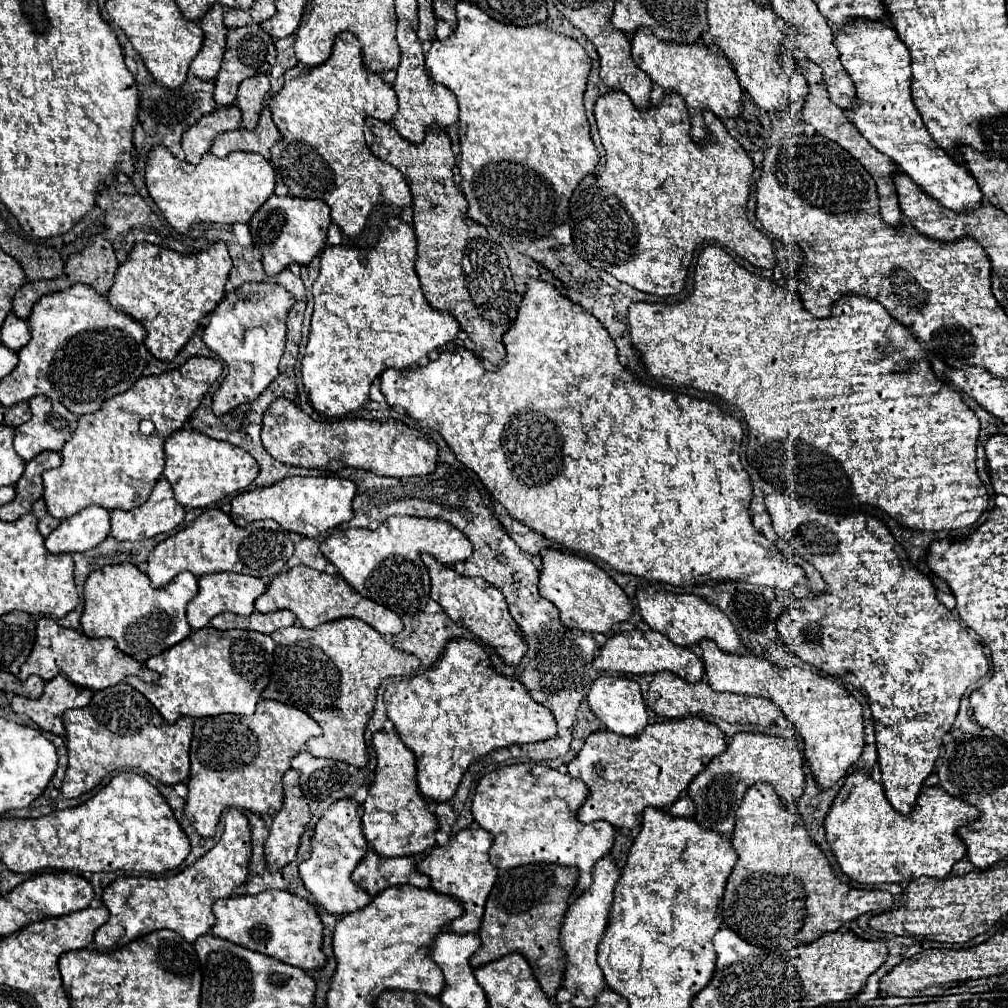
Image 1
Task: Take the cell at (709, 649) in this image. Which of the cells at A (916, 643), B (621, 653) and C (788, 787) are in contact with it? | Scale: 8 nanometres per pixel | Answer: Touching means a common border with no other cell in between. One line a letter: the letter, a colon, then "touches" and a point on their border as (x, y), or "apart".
A: touches (826, 675)
B: touches (703, 667)
C: touches (804, 761)

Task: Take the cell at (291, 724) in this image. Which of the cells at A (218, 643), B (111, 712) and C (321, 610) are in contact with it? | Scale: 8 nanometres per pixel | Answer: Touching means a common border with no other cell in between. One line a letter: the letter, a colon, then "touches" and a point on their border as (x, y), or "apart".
A: touches (231, 713)
B: touches (189, 751)
C: apart

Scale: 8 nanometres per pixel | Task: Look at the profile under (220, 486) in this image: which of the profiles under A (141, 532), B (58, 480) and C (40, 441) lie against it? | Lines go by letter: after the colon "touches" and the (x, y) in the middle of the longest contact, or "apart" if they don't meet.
A: touches (173, 492)
B: touches (164, 450)
C: apart

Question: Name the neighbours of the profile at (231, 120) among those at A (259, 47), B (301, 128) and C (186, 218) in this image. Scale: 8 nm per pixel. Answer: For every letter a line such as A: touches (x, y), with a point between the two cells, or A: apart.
A: touches (225, 106)
B: apart
C: touches (199, 161)

